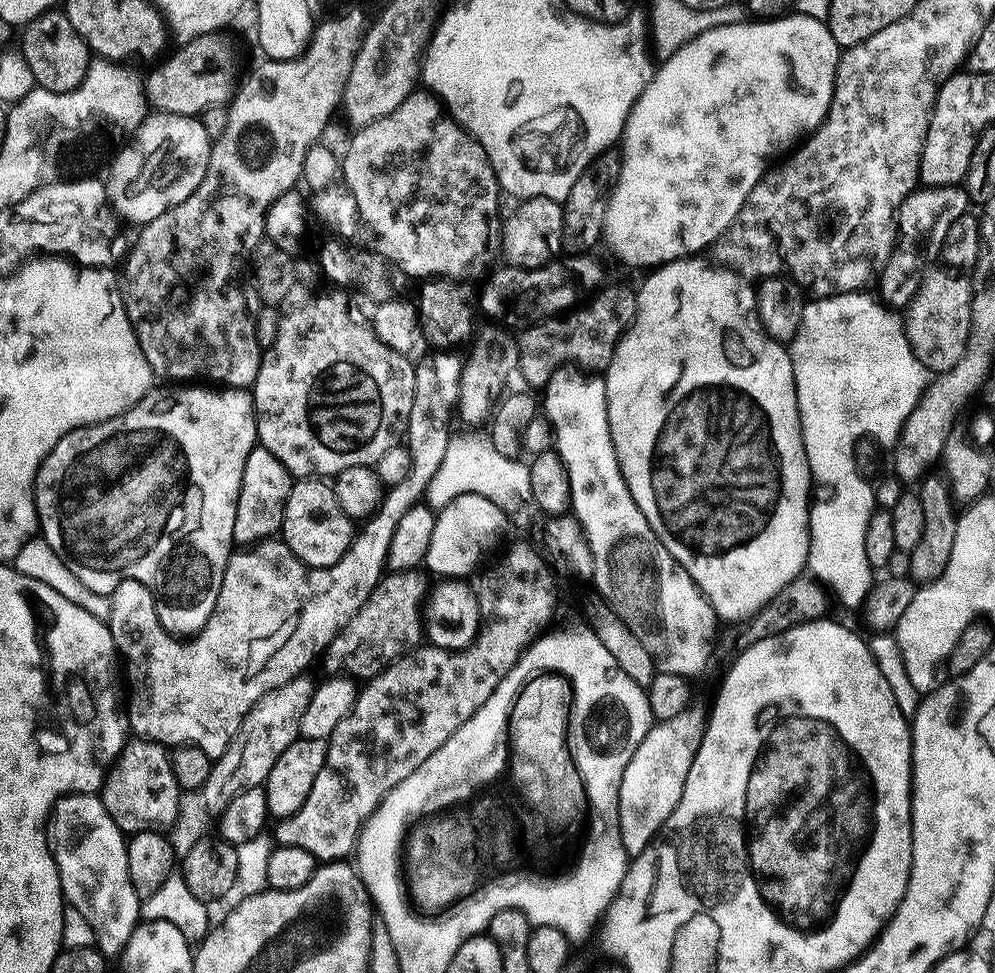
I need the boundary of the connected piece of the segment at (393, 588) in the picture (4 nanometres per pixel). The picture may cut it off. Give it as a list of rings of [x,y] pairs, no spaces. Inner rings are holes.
[[[420,570],[381,575],[376,589],[368,595],[358,614],[350,618],[347,626],[332,639],[326,649],[328,664],[333,668],[333,673],[346,671],[358,678],[371,678],[421,643],[421,604],[426,594],[423,575],[425,573]]]

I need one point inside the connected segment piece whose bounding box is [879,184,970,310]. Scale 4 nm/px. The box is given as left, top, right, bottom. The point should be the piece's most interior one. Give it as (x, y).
(925, 216)

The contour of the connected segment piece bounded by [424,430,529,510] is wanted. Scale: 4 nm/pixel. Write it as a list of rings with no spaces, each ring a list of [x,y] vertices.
[[[466,430],[464,434],[456,433],[448,439],[447,448],[443,454],[438,470],[431,476],[430,486],[427,487],[424,498],[428,506],[434,510],[446,507],[450,501],[462,494],[476,493],[488,500],[499,501],[500,494],[510,494],[513,490],[525,491],[529,484],[528,464],[521,459],[508,458],[498,453],[487,433],[476,432],[480,430]]]

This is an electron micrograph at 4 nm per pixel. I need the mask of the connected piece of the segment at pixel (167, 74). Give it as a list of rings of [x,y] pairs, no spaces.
[[[223,31],[207,32],[201,36],[195,36],[192,40],[183,41],[180,49],[169,58],[165,64],[160,64],[146,78],[146,100],[153,109],[164,112],[174,112],[183,116],[199,117],[206,106],[215,104],[227,105],[231,101],[237,87],[236,80],[236,48],[228,36],[223,36]]]

